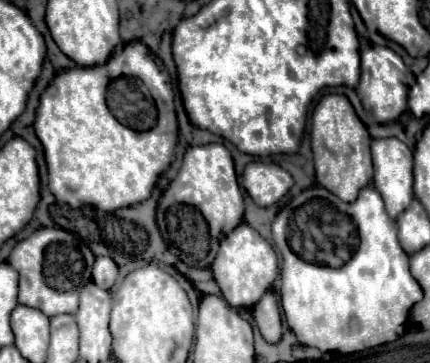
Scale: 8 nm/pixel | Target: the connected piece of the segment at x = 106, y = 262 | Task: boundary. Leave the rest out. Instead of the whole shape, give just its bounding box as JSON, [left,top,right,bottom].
[92,257,118,289]

